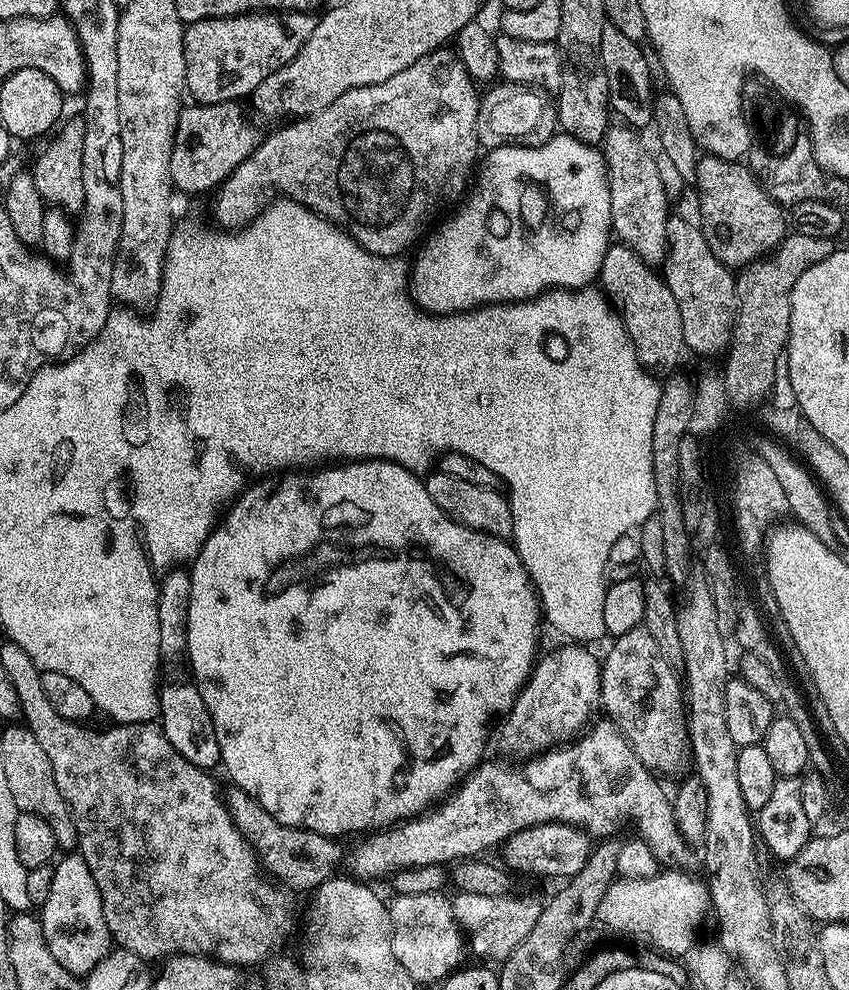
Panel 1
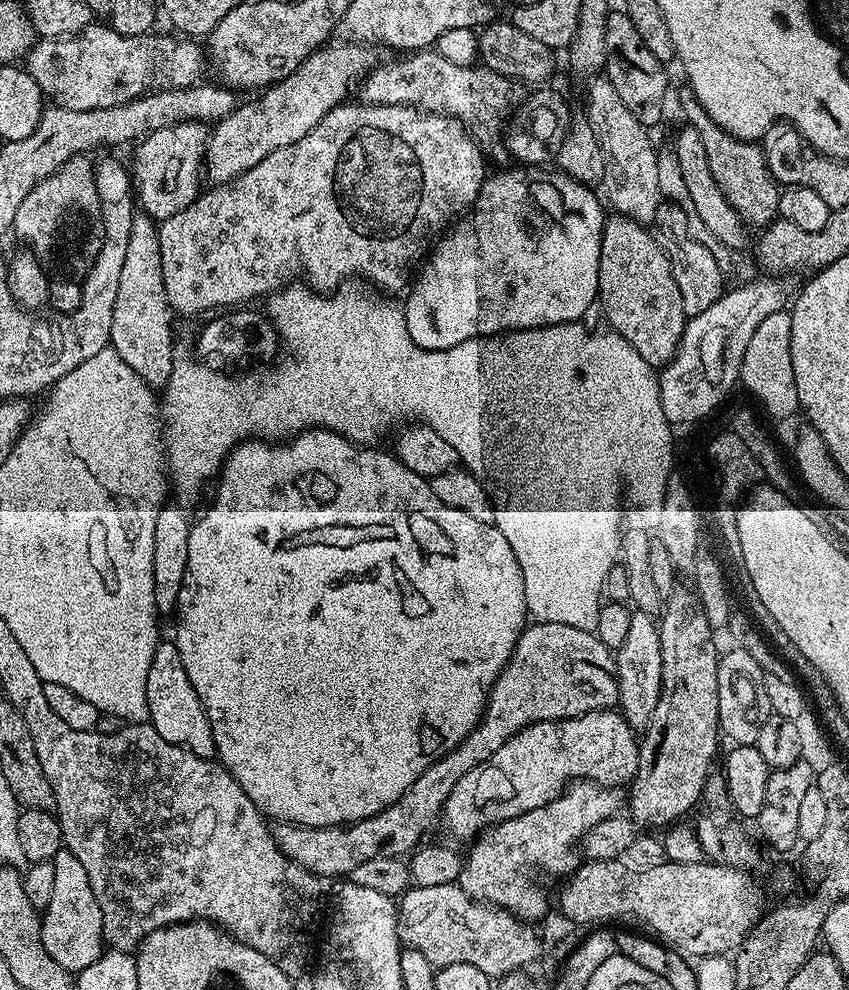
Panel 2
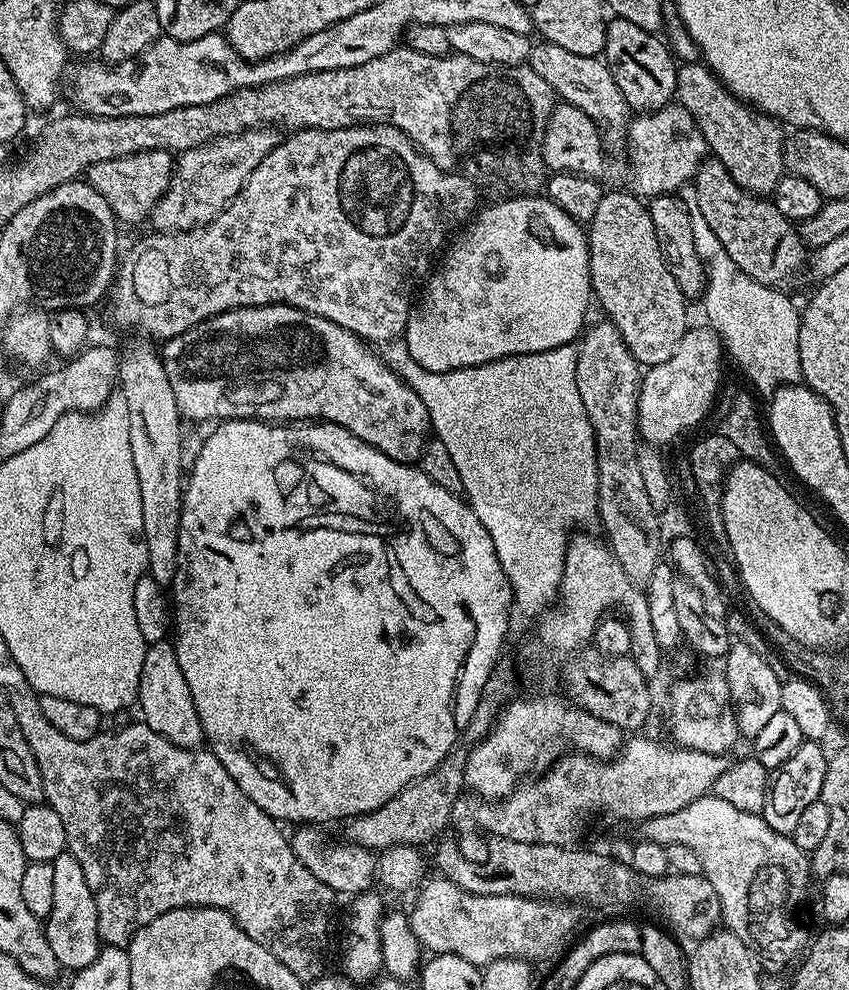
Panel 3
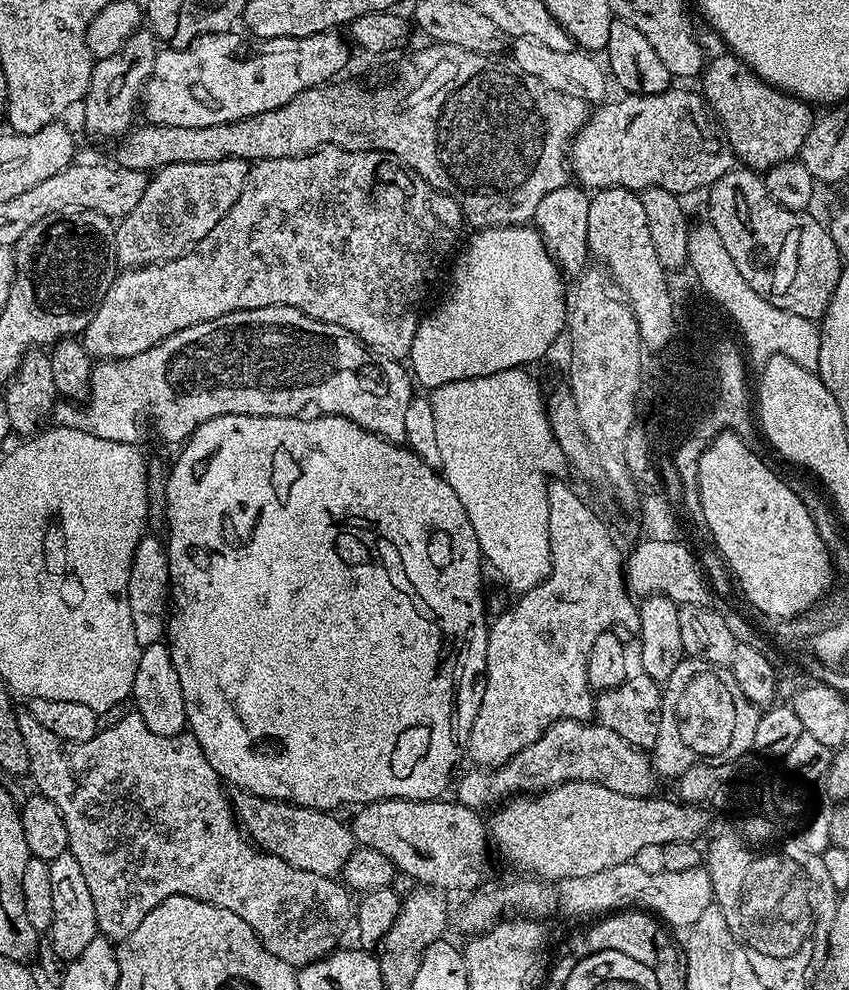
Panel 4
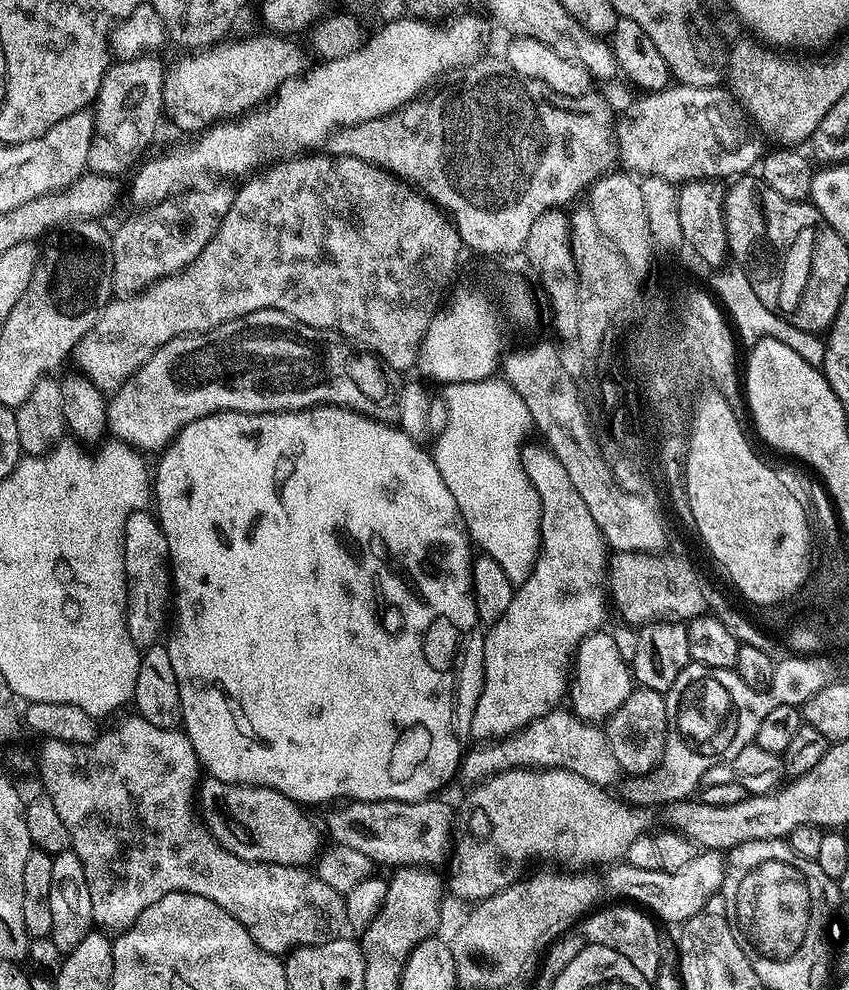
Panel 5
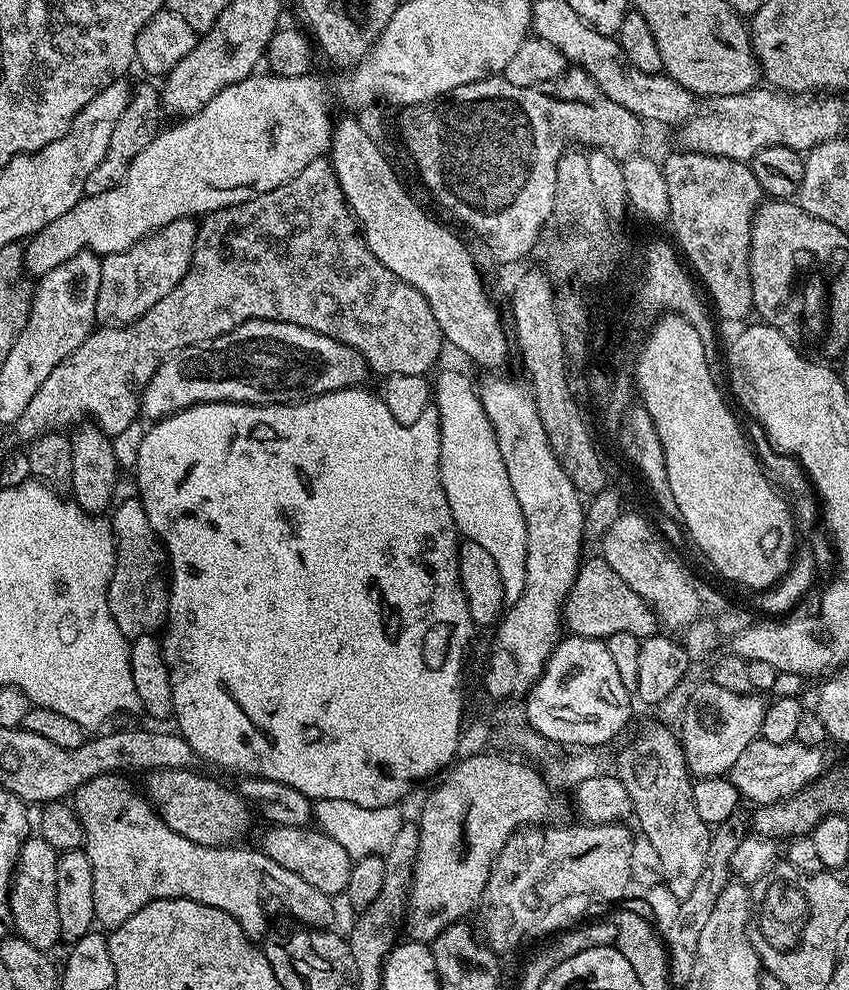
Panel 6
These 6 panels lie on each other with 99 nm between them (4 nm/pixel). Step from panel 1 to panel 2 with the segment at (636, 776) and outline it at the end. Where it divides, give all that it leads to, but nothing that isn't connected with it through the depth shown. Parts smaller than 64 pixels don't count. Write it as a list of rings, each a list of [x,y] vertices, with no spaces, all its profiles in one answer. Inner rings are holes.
[[[611,709],[588,712],[574,719],[543,720],[541,724],[532,724],[514,734],[510,742],[506,742],[502,750],[498,750],[498,754],[474,766],[474,770],[470,770],[458,781],[458,786],[454,786],[450,798],[446,798],[442,824],[448,827],[450,835],[471,841],[493,824],[501,824],[530,810],[538,810],[538,806],[546,806],[546,802],[558,798],[568,784],[579,779],[592,780],[604,787],[625,787],[636,775],[640,761],[639,743],[634,735],[636,734],[631,723],[624,719],[619,711]]]

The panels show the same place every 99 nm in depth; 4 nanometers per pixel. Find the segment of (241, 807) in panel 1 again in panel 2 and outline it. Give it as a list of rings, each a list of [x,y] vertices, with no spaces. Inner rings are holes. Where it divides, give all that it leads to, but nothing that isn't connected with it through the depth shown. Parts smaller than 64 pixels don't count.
[[[562,622],[529,623],[518,638],[508,665],[488,691],[488,703],[484,705],[484,713],[474,730],[458,747],[437,758],[425,772],[418,774],[410,790],[406,790],[398,802],[357,824],[335,828],[277,823],[274,828],[276,844],[286,858],[298,862],[298,866],[314,873],[317,878],[347,877],[354,866],[362,866],[362,862],[370,862],[370,858],[407,857],[421,847],[423,840],[420,839],[438,824],[446,798],[450,798],[458,781],[474,770],[474,766],[498,754],[514,734],[532,724],[541,724],[543,720],[574,719],[592,711],[612,710],[619,702],[617,657],[613,649],[597,638],[595,631],[562,626]]]

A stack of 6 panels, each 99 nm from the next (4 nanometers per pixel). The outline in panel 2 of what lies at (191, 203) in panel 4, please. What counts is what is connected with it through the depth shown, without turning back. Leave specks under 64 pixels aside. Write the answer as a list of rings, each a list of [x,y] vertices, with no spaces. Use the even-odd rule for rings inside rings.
[[[329,42],[320,48],[310,58],[306,58],[298,66],[294,74],[290,74],[286,79],[279,80],[276,84],[269,84],[259,93],[257,100],[248,100],[236,107],[226,118],[215,121],[208,138],[208,147],[204,150],[204,168],[206,176],[212,179],[213,185],[228,184],[231,180],[236,180],[246,170],[253,168],[262,162],[274,150],[282,146],[290,146],[298,142],[330,110],[334,110],[338,105],[345,103],[349,99],[348,91],[355,89],[363,81],[364,77],[372,71],[377,63],[378,57],[375,56],[371,47],[359,42]]]

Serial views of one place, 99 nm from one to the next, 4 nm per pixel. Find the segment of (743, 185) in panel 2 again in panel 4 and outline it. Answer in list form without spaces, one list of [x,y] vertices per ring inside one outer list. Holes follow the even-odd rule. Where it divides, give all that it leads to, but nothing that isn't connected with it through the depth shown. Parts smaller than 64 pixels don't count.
[[[731,54],[711,57],[698,83],[705,104],[732,147],[733,157],[743,167],[763,174],[778,166],[778,162],[799,157],[802,142],[806,142],[806,134],[810,134],[814,123],[814,108],[808,101],[766,84],[757,72]]]

